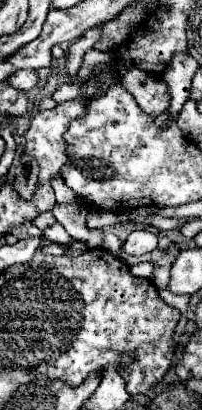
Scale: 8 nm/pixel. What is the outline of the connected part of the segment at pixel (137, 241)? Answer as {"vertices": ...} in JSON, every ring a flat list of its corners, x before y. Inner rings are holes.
{"vertices":[[136,229,128,235,128,239,122,245,122,251,128,255,144,255,154,251,158,245,158,237,148,229]]}

